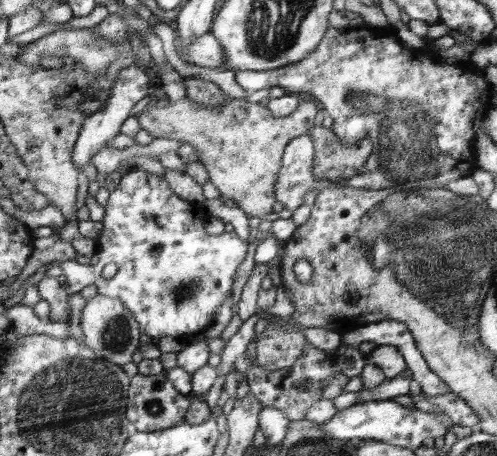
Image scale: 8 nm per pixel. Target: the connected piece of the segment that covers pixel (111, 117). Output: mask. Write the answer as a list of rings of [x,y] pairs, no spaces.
[[[135,64],[125,68],[116,79],[115,85],[108,88],[105,99],[108,100],[106,107],[87,116],[83,122],[82,130],[79,132],[78,142],[75,143],[74,161],[75,166],[84,166],[90,162],[90,158],[100,150],[107,147],[107,142],[112,140],[119,132],[122,123],[130,118],[132,108],[138,104],[148,93],[148,82],[150,78],[147,72],[141,71]]]

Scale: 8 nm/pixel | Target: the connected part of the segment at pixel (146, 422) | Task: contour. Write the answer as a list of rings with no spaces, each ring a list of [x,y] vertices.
[[[143,358],[137,365],[139,373],[132,376],[130,391],[127,393],[129,403],[127,419],[133,422],[138,432],[154,432],[184,423],[184,413],[190,406],[192,396],[190,394],[184,396],[174,389],[158,358],[156,360]]]

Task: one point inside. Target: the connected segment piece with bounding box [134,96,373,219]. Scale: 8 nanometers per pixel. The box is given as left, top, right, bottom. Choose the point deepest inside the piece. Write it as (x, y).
(241, 143)

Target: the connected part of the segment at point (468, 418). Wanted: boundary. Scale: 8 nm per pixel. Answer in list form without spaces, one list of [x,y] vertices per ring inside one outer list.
[[[411,392],[408,395],[412,398],[416,409],[426,412],[443,412],[455,424],[459,424],[460,426],[470,426],[476,429],[476,425],[479,423],[478,415],[457,394],[450,392],[438,396],[430,396],[423,392],[418,394]]]

